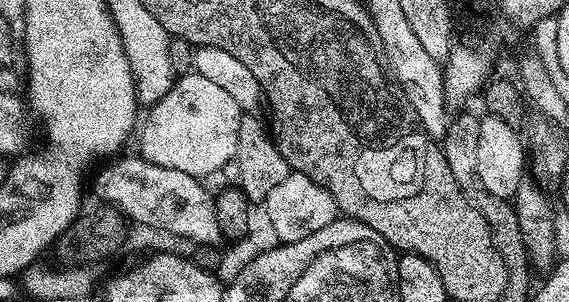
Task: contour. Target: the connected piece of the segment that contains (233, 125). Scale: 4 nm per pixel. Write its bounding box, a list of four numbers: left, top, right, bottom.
[139,70,242,178]

